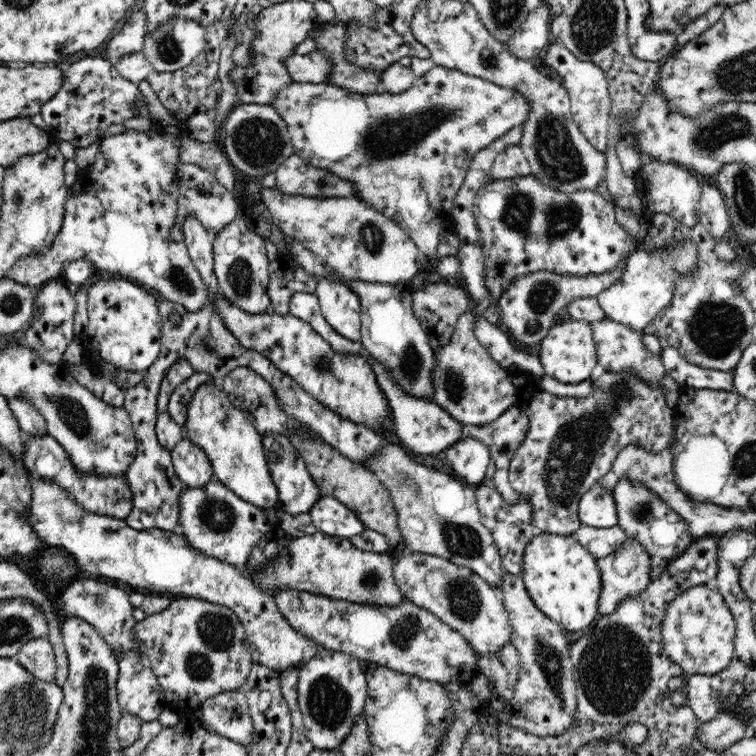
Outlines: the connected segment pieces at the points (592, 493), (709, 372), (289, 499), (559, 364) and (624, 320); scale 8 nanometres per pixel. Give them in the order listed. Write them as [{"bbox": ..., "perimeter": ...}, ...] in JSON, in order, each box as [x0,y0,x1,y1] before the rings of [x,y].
[{"bbox":[578,482,617,528],"perimeter":[[[600,482],[586,490],[578,502],[578,516],[582,525],[606,528],[617,524],[616,503],[612,492]]]},{"bbox":[659,346,734,391],"perimeter":[[[661,346],[659,356],[667,375],[682,387],[734,391],[731,371],[724,372],[689,363],[672,346]]]},{"bbox":[262,434,322,515],"perimeter":[[[273,434],[266,435],[262,439],[270,475],[272,475],[276,489],[278,489],[277,507],[292,515],[307,514],[310,506],[312,506],[322,494],[320,489],[318,489],[318,485],[314,483],[314,479],[310,476],[304,459],[288,437]]]},{"bbox":[537,319,598,384],"perimeter":[[[573,319],[559,320],[539,342],[539,365],[537,369],[540,373],[548,374],[548,376],[552,376],[564,384],[583,382],[586,378],[590,378],[592,368],[598,364],[595,343],[590,323],[574,321]]]},{"bbox":[597,238,700,332],"perimeter":[[[689,238],[676,240],[673,245],[668,245],[663,250],[636,249],[628,256],[622,277],[604,290],[597,297],[597,301],[609,320],[618,322],[632,331],[642,332],[666,308],[670,308],[676,284],[684,276],[692,274],[699,263],[700,252],[695,242]]]}]

